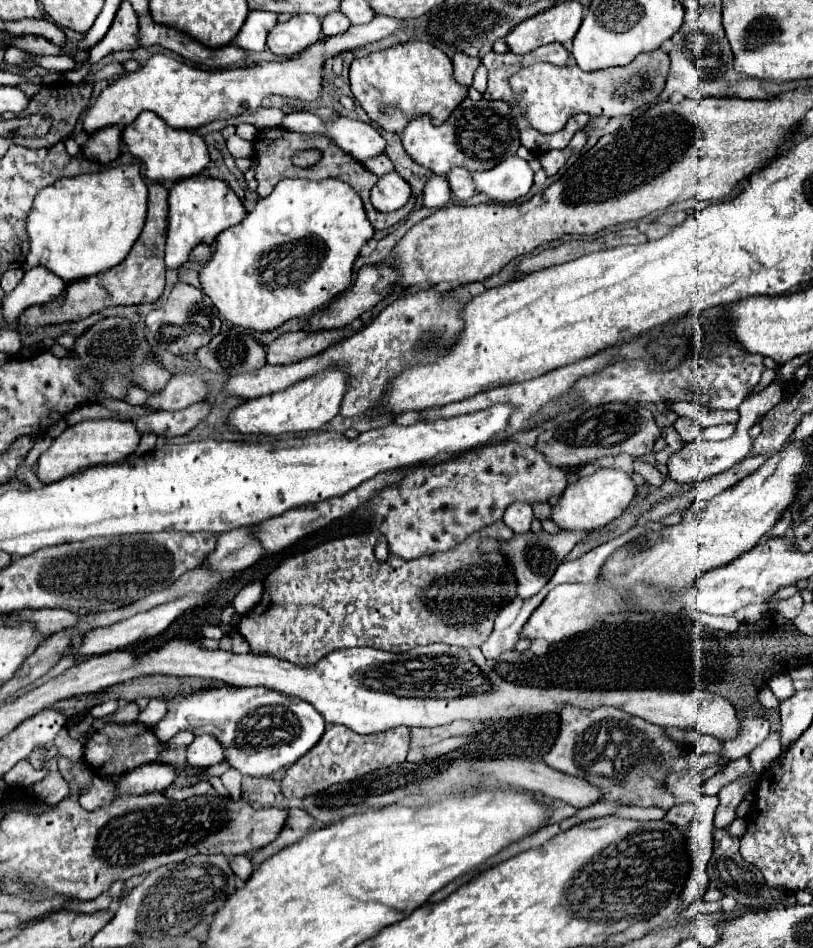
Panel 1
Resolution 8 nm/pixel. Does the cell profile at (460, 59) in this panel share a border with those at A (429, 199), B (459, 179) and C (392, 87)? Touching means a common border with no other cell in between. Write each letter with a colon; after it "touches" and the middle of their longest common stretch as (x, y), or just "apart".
A: apart
B: apart
C: touches (454, 75)

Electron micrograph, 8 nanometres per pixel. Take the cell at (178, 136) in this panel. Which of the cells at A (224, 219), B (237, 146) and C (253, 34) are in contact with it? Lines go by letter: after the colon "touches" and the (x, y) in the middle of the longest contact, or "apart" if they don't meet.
A: touches (187, 178)
B: apart
C: apart

